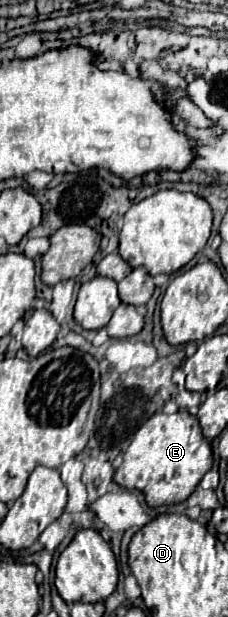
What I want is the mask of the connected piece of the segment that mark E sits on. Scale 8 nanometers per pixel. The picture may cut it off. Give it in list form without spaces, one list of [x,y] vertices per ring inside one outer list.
[[[177,411],[173,415],[155,413],[133,435],[113,481],[125,489],[139,489],[149,507],[175,505],[195,491],[203,475],[211,469],[211,463],[211,447],[205,445],[197,417],[187,411]]]

